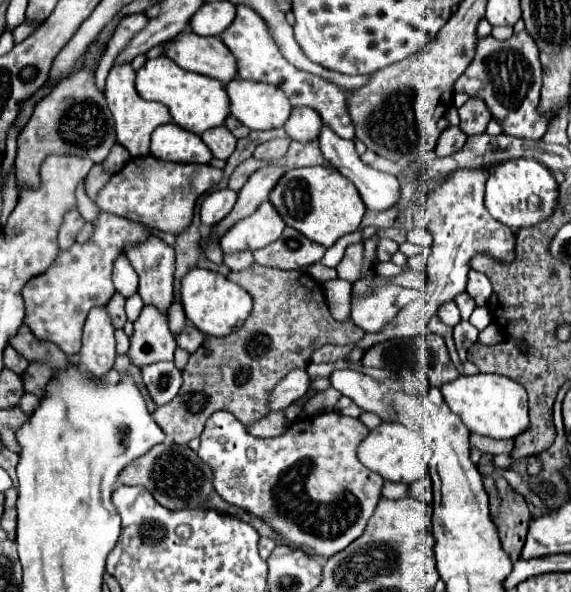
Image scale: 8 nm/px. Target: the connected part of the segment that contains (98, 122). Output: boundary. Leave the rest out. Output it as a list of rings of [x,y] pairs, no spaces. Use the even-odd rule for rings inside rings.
[[[94,41],[88,47],[86,59],[78,71],[64,77],[42,101],[36,103],[30,121],[26,123],[24,131],[18,137],[18,151],[16,151],[16,189],[36,189],[40,165],[46,155],[76,155],[88,157],[94,163],[102,163],[110,149],[116,143],[116,129],[112,113],[108,111],[104,93],[96,87],[94,69],[90,65],[102,57],[106,47]]]

